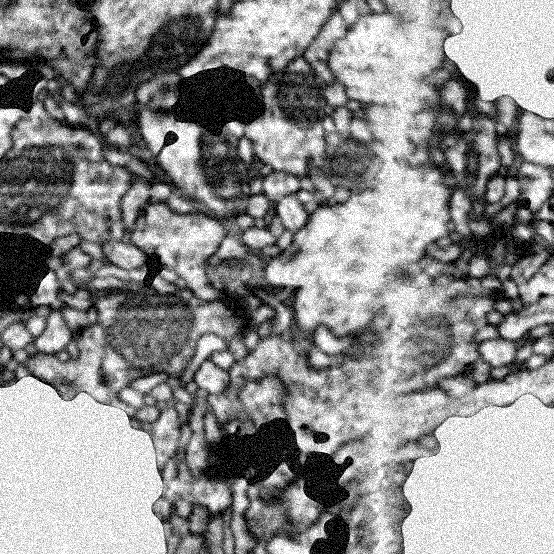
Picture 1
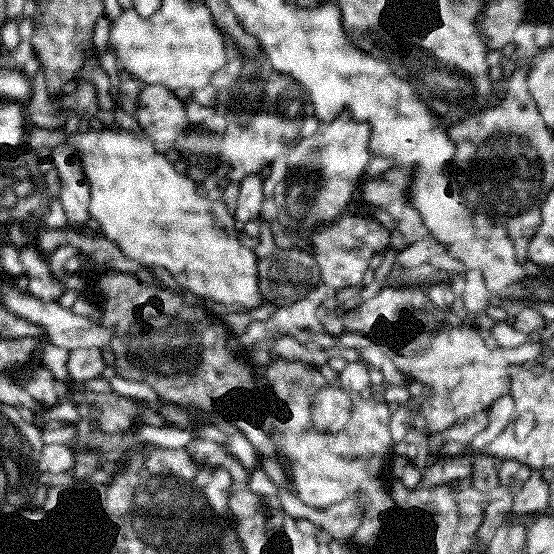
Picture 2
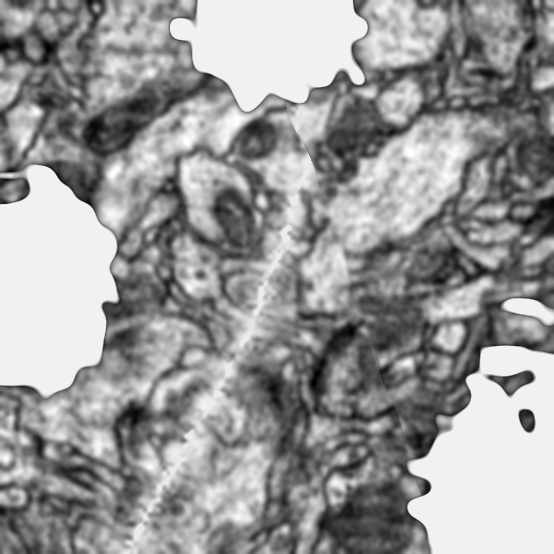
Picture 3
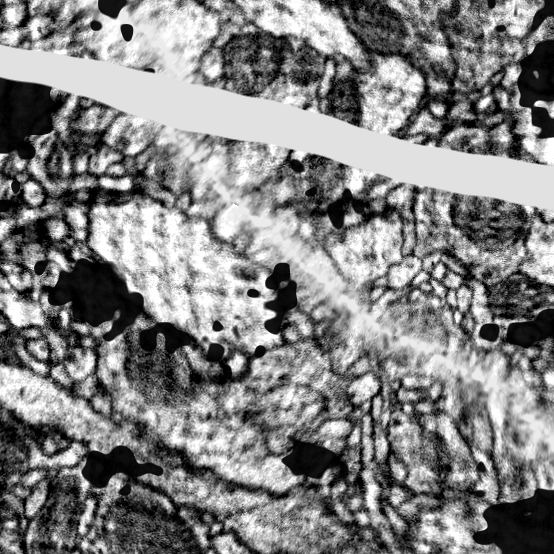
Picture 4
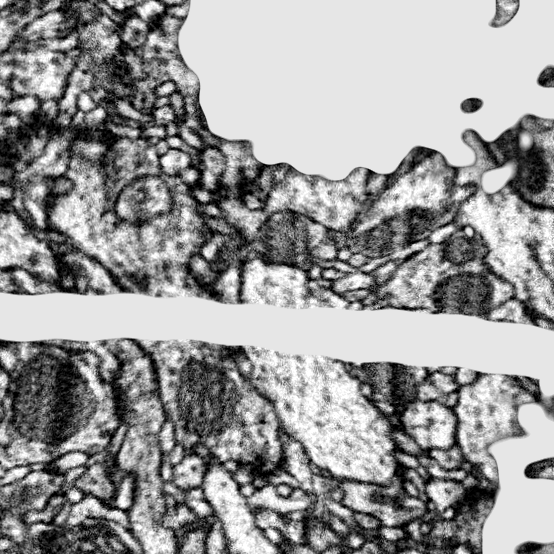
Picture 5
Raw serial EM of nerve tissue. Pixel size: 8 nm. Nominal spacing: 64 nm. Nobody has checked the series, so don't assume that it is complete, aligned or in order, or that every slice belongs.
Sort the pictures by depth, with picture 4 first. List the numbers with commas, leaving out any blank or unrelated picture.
4, 1, 5, 2, 3

